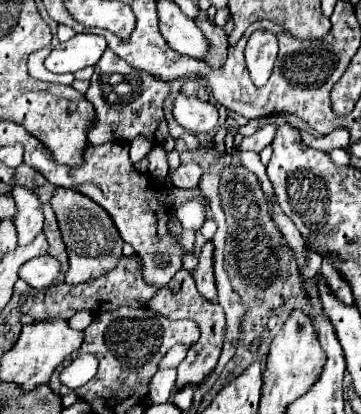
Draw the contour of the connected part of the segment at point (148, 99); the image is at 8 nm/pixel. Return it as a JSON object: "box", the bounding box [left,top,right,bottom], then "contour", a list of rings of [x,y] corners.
{"box":[86,49,170,147],"contour":[[[106,49],[102,59],[94,67],[94,75],[90,79],[90,89],[86,91],[86,99],[96,107],[96,123],[88,133],[88,139],[94,147],[102,143],[120,141],[132,143],[136,137],[146,137],[150,143],[162,145],[168,139],[168,123],[164,115],[164,101],[170,95],[170,85],[130,67],[122,61],[114,51]]]}

